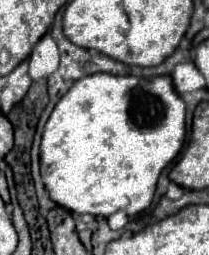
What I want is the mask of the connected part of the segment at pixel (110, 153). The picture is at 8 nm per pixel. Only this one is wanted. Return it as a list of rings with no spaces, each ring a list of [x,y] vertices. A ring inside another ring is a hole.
[[[109,73],[87,75],[75,81],[61,97],[45,125],[41,141],[41,177],[49,197],[69,211],[103,217],[125,211],[133,217],[151,205],[161,171],[177,158],[186,138],[186,104],[175,91],[171,75],[151,79]]]

